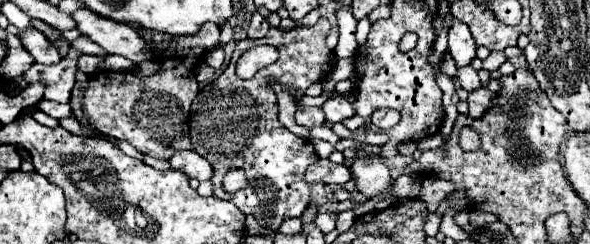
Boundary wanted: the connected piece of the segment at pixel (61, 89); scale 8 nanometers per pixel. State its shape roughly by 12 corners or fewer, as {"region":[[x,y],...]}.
{"region":[[71,48],[53,66],[33,64],[25,78],[45,82],[45,98],[69,102],[77,58]]}

